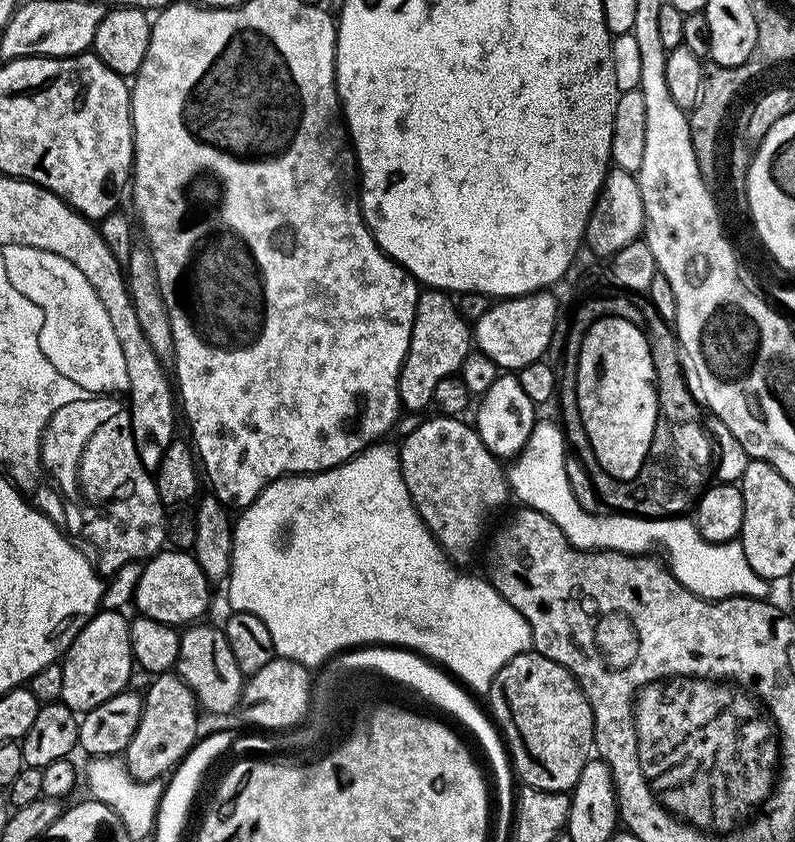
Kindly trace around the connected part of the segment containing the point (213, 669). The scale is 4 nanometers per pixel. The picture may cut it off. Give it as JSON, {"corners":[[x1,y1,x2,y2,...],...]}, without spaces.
{"corners":[[193,622,180,632,180,645,176,659,175,673,196,695,197,705,216,716,240,708,240,698,244,694,246,677,234,659,234,650,226,638,223,627,205,622]]}

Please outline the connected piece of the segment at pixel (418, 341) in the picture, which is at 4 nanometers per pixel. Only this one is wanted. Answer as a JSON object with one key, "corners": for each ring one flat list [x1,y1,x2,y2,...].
{"corners":[[439,290,421,291,414,310,410,346,398,378,400,407,405,413,420,414,424,407,432,404,434,386,438,386,442,378,459,373,473,340,474,332,469,321,462,318,455,299,449,293]]}

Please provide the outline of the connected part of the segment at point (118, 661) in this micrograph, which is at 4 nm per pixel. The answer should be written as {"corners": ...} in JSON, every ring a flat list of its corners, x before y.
{"corners":[[123,611,96,613,86,622,86,626,74,638,74,642,68,647,68,651,62,657,62,694,60,700,71,712,83,714,94,710,94,706,102,706,110,698,125,691,129,687,128,679,134,676,134,661,132,659,132,647,130,646,130,620]]}

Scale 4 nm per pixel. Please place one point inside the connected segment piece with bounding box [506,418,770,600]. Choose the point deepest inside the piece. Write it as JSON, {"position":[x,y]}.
{"position":[537,475]}

